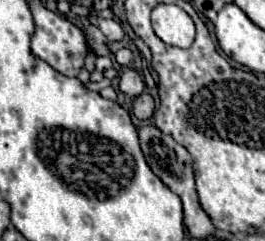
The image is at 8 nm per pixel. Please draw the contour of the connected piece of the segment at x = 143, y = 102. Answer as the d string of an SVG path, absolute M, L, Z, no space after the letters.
M141 93L139 97L135 97L135 101L133 101L133 115L139 121L151 119L153 109L155 109L155 103L153 103L153 97L149 93Z

